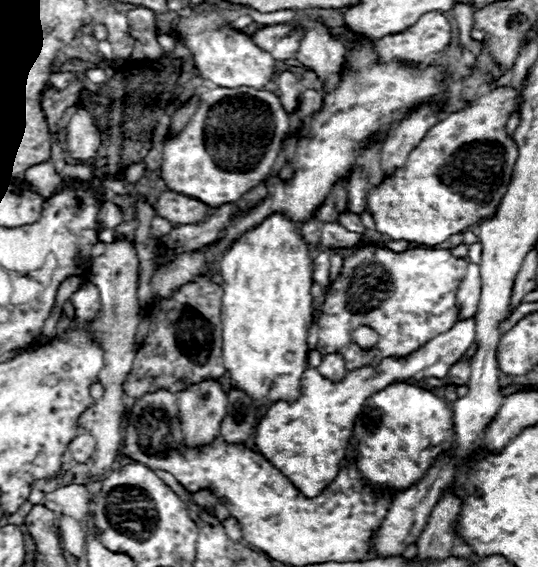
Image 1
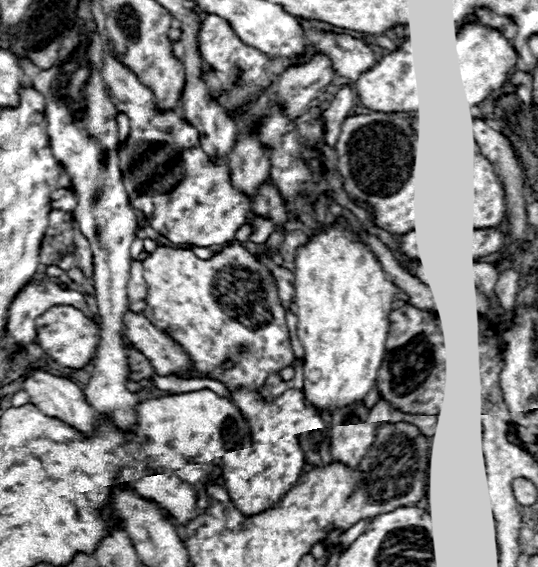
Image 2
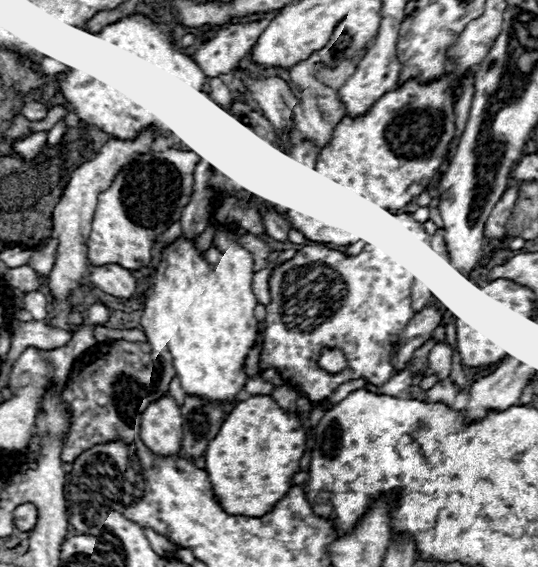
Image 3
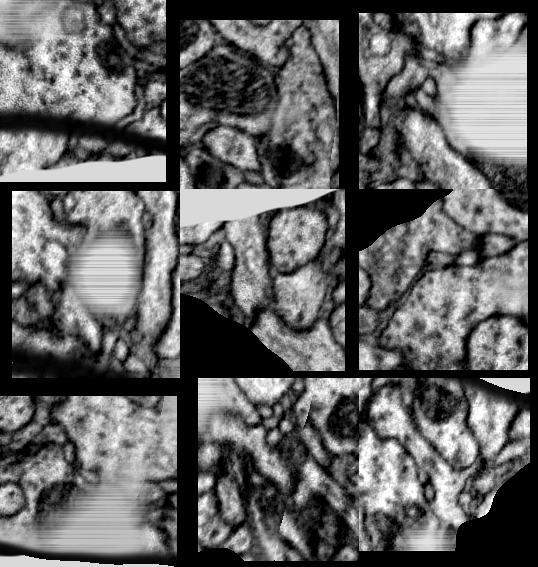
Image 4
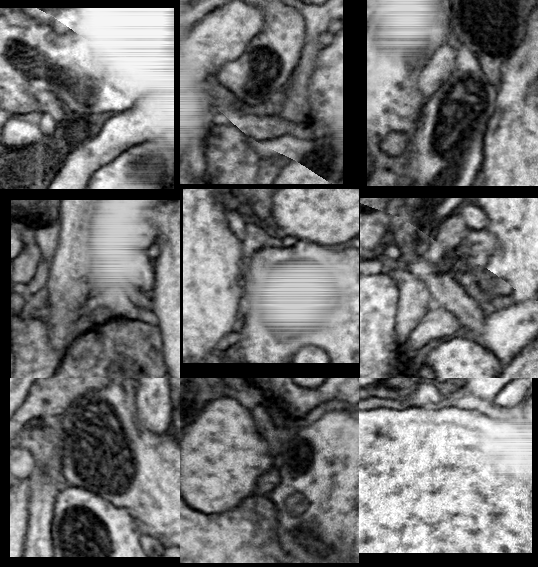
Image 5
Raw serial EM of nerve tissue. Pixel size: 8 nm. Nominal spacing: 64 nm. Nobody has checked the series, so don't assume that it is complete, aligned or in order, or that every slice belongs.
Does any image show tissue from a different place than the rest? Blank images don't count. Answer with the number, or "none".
none

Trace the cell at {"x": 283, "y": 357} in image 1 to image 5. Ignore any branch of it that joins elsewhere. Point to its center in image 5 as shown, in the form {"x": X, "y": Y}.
{"x": 193, "y": 272}

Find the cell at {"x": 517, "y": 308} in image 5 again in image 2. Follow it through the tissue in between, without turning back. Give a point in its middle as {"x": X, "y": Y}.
{"x": 35, "y": 298}

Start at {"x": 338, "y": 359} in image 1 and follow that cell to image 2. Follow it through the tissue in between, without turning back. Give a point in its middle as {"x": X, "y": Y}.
{"x": 273, "y": 385}

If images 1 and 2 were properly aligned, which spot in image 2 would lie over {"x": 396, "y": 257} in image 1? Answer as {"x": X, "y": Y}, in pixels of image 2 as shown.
{"x": 210, "y": 263}

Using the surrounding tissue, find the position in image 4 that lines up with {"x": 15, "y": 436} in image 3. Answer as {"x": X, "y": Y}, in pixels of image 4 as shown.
{"x": 326, "y": 43}

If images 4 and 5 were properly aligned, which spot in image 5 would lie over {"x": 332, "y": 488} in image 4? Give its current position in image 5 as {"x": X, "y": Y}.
{"x": 417, "y": 141}

